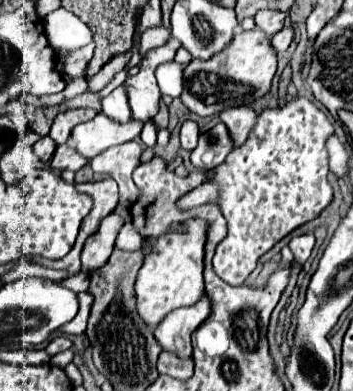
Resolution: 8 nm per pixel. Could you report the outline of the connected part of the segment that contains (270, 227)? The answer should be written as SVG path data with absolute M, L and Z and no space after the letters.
M298 98L285 107L265 109L257 117L249 139L233 149L225 163L217 167L215 179L179 199L181 209L203 203L217 203L221 207L229 235L217 245L213 267L223 281L229 285L243 285L261 255L293 229L315 219L331 203L333 189L327 181L329 167L325 143L333 133L335 129L327 115L321 115L308 99Z

